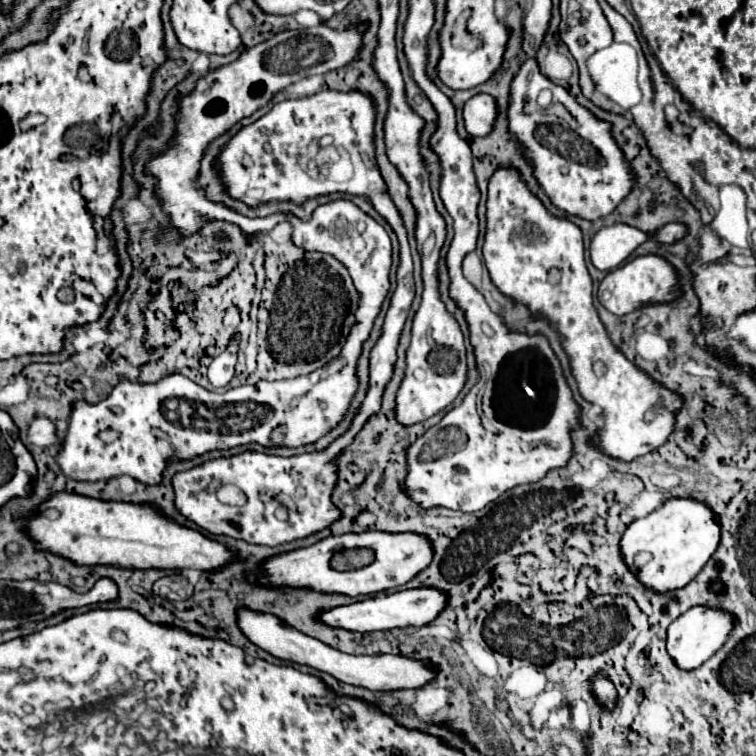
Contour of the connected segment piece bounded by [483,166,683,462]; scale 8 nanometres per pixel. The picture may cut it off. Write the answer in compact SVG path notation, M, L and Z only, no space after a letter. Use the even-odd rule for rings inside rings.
M499 166L493 172L489 178L487 236L483 246L491 280L509 298L523 302L533 314L543 314L557 324L559 332L565 336L565 350L571 358L581 396L603 408L605 424L593 444L601 452L629 462L665 444L683 406L683 396L655 382L645 370L629 362L611 342L609 332L593 306L593 282L585 266L581 236L577 224L547 212L515 168ZM551 270L561 272L559 282L549 280ZM595 362L607 366L603 376L593 372ZM637 438L641 438L643 452L637 452Z

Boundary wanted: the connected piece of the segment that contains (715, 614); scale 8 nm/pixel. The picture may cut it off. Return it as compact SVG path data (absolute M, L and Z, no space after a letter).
M693 606L669 626L667 650L679 668L693 670L693 668L701 666L705 660L709 660L727 642L731 630L735 628L735 622L737 622L737 618L727 610L719 610L719 608L711 608L711 606Z

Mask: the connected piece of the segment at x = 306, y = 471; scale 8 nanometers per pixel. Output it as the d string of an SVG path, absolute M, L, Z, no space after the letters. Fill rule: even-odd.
M321 450L321 454L313 452L283 458L261 452L243 452L239 454L239 466L235 466L229 458L209 460L173 476L173 488L177 496L175 506L185 518L211 534L225 534L263 546L293 542L311 536L339 520L339 508L331 502L333 488L337 486L337 458L333 458L333 462L321 462L321 458L329 458L329 454ZM223 484L235 484L245 492L247 502L243 508L227 506L217 500L215 492ZM277 502L289 510L289 518L285 522L275 518Z

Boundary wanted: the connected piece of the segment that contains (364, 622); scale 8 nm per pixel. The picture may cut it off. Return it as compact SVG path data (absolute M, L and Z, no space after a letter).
M413 588L401 590L395 594L381 594L363 602L355 602L349 606L339 606L321 614L321 620L335 628L345 628L351 632L373 632L373 630L391 630L391 628L407 628L407 626L425 626L431 624L441 610L447 606L447 594L437 588Z

